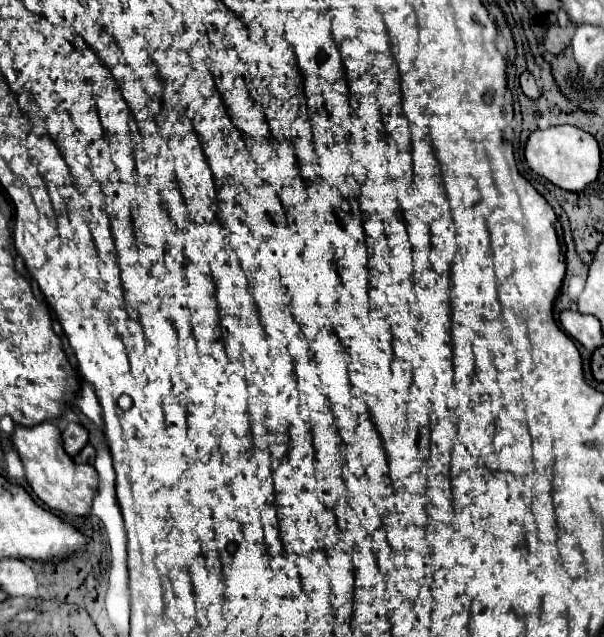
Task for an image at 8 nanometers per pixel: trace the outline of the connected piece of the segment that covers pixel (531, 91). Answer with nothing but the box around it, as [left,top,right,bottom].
[519,71,541,99]

